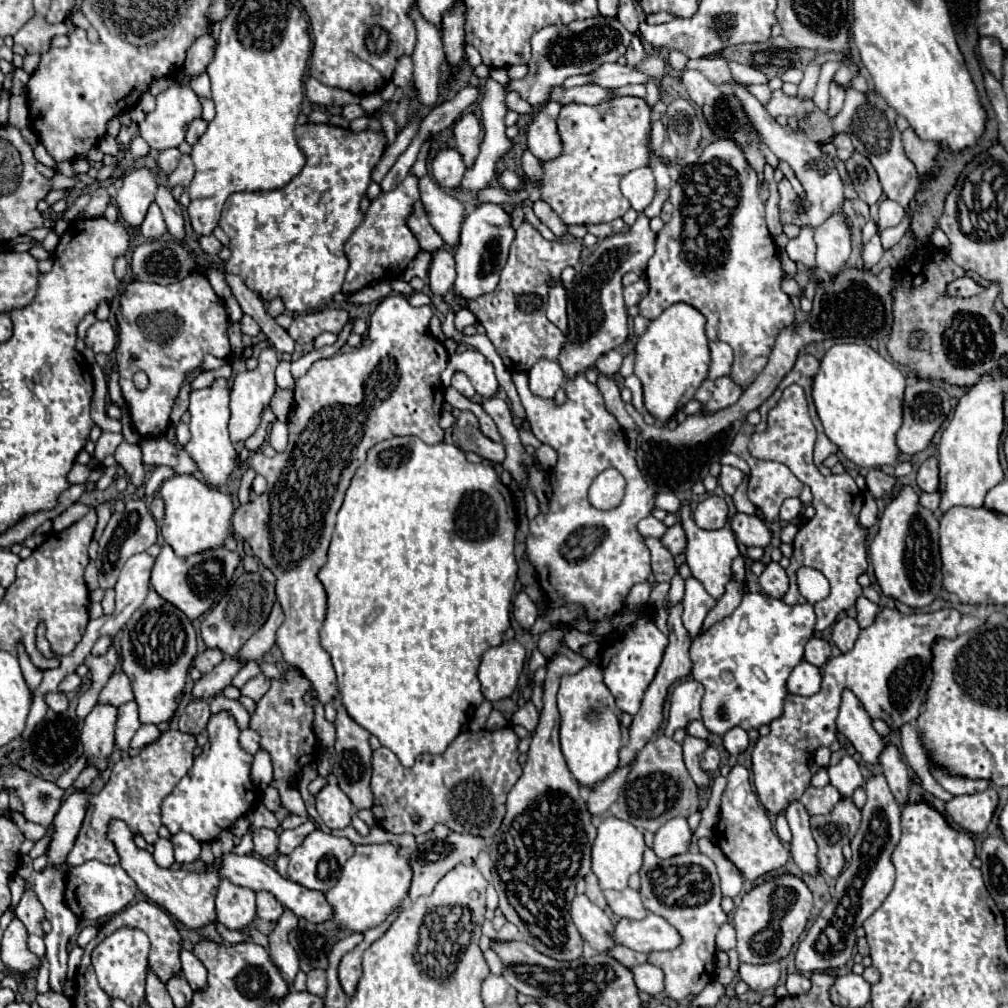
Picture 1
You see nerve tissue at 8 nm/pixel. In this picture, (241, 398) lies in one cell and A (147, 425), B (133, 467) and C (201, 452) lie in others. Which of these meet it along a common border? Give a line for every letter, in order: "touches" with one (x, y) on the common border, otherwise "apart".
A: apart
B: apart
C: touches (229, 415)

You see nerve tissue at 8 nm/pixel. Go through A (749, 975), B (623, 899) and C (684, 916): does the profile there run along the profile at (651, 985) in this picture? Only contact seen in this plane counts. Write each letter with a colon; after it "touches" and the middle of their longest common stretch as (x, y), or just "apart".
A: apart
B: apart
C: touches (662, 971)

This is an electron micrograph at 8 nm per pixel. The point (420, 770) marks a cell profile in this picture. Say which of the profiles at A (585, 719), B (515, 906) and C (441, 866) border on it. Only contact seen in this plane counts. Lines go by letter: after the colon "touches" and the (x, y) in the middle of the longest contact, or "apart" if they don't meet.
A: apart
B: touches (506, 802)
C: touches (470, 834)

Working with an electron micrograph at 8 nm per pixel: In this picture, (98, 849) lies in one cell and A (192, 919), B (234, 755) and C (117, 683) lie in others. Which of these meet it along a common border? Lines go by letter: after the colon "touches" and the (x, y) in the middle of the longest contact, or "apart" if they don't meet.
A: touches (117, 855)
B: touches (172, 791)
C: apart

